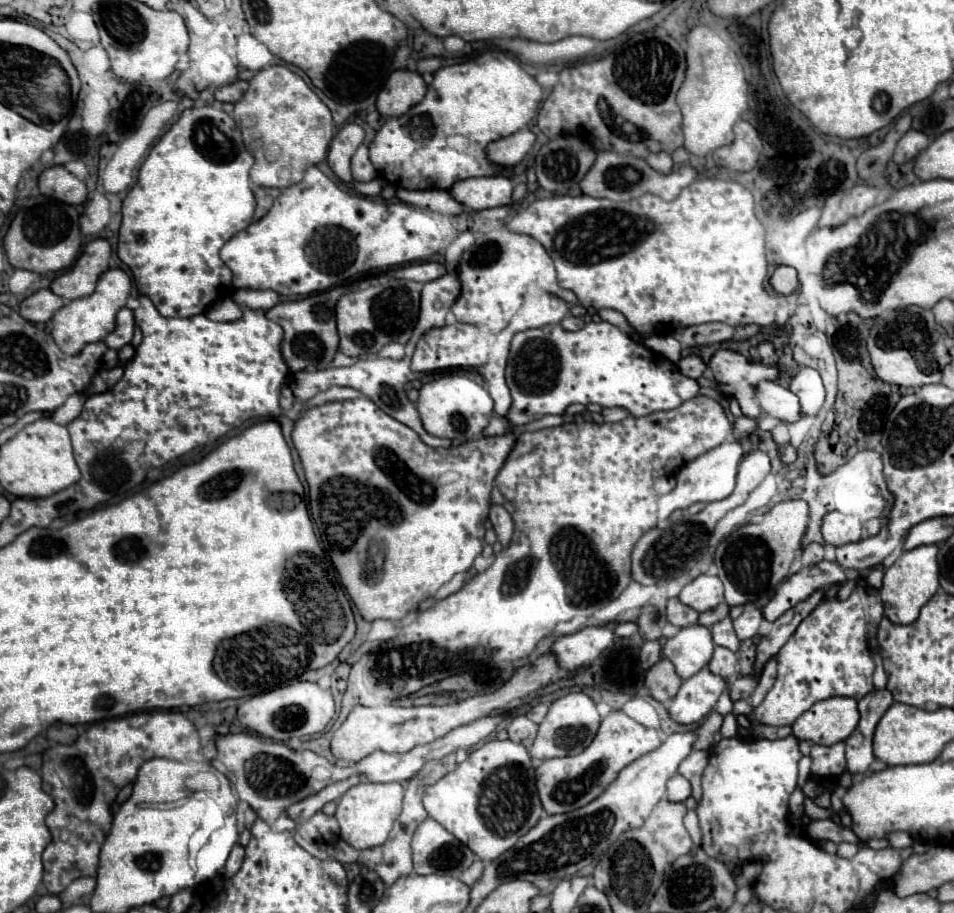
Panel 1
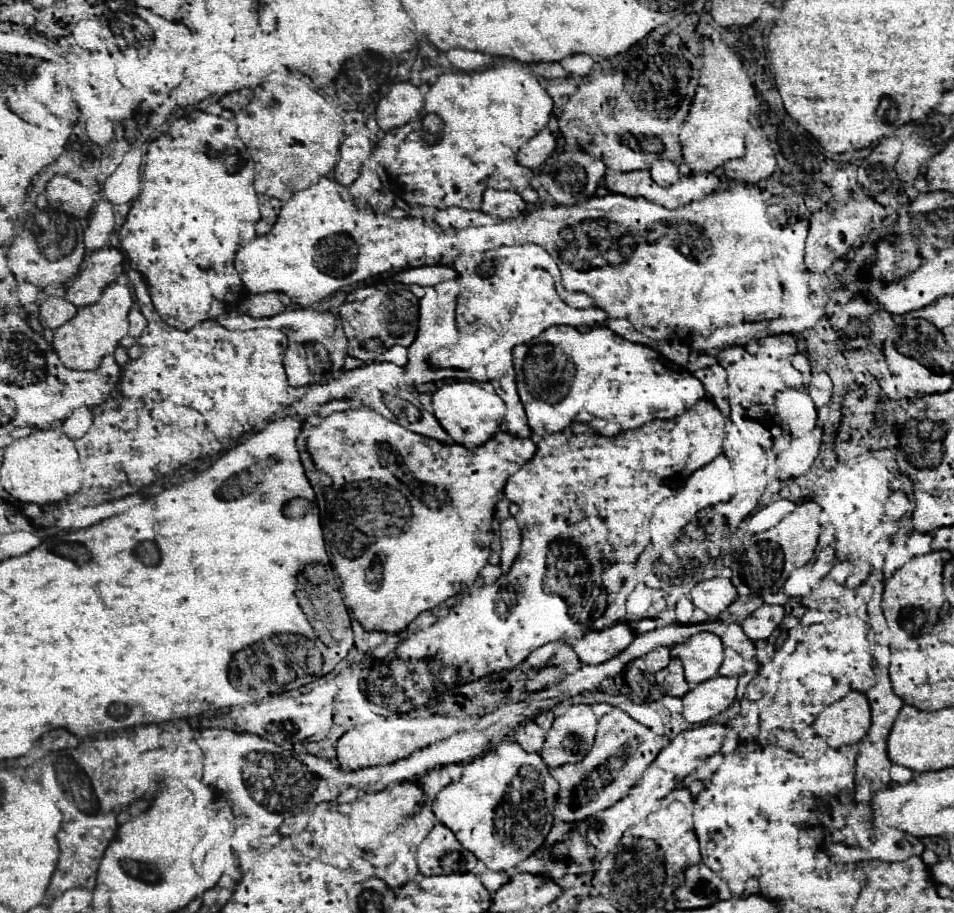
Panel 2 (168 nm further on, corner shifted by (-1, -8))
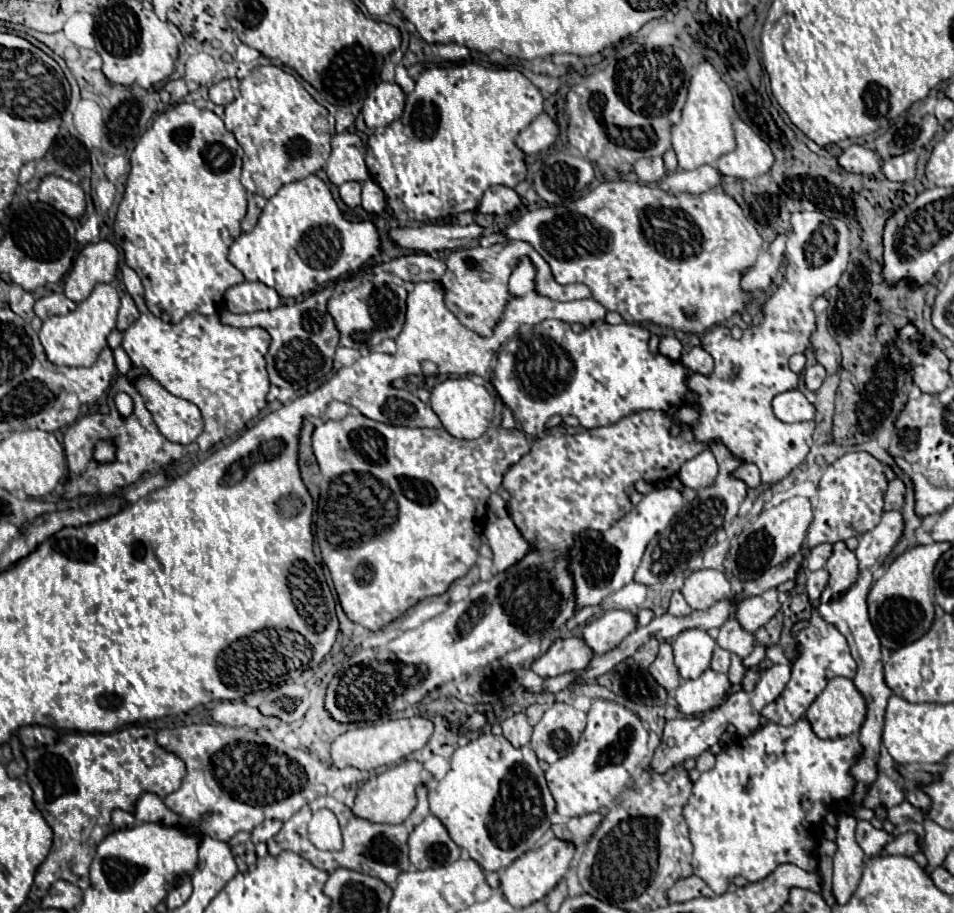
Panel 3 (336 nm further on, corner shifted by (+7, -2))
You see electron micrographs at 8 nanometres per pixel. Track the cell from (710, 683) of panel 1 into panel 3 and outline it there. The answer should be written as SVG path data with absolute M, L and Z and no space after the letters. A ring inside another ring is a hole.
M706 670L694 680L684 680L676 688L676 702L682 714L702 714L716 708L730 688L728 676Z

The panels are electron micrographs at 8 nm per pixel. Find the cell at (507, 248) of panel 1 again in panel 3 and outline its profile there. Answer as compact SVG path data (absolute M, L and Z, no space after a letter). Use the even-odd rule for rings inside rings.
M508 240L504 244L494 244L490 248L476 246L476 248L454 250L448 256L448 260L446 260L448 270L446 270L444 278L440 280L442 286L444 286L444 292L446 292L446 306L448 306L448 310L466 328L470 328L472 332L476 332L480 336L490 336L494 326L496 326L496 322L502 316L502 310L504 310L508 298L510 298L510 294L508 294L510 272L512 272L512 268L518 264L518 260L522 256L528 256L534 262L534 266L538 268L536 288L538 288L538 292L542 292L542 296L548 296L548 298L558 300L558 302L582 300L582 298L590 298L592 296L588 286L584 286L584 284L568 284L568 286L556 284L556 280L554 280L554 276L550 272L550 266L546 264L546 260L528 242Z

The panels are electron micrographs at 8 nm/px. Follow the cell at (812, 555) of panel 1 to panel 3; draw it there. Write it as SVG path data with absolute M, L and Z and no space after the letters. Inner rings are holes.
M832 544L814 546L814 548L810 550L810 554L806 556L806 568L808 568L808 570L820 570L820 568L824 568L830 552L832 552Z

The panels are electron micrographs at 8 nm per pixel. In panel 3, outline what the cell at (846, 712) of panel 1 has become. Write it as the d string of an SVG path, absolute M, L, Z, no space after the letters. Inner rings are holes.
M832 678L824 692L812 702L812 706L806 712L806 718L818 738L838 738L838 736L850 736L856 734L864 722L866 716L866 704L862 694L856 690L854 682L850 678Z

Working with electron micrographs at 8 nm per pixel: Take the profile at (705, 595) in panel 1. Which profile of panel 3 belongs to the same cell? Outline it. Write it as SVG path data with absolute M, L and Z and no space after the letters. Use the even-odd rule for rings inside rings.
M698 570L686 578L682 586L682 594L690 608L706 610L714 602L728 598L732 592L730 592L730 582L724 572Z

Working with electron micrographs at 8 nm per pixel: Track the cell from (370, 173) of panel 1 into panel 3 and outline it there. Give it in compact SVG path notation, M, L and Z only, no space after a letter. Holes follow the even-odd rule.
M344 182L340 186L340 198L348 206L358 206L360 204L360 190L362 190L362 184L360 182Z

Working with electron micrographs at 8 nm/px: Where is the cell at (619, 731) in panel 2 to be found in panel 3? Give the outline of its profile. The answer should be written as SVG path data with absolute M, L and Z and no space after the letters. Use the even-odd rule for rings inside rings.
M594 700L588 710L588 724L574 752L560 758L546 770L548 788L562 816L582 816L610 808L630 784L648 754L648 730L640 718L624 706L608 700Z

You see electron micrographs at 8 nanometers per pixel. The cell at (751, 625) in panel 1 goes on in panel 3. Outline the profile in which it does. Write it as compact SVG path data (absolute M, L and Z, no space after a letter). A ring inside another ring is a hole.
M766 590L760 596L746 598L738 604L736 618L744 630L754 634L760 626L764 626L776 612L780 610L778 602L778 592L776 590Z

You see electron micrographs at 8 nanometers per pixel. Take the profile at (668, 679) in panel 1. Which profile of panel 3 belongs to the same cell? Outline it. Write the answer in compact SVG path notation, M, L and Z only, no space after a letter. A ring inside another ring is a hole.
M668 642L660 644L660 652L658 658L650 664L648 672L652 674L652 678L664 686L666 690L674 690L680 684L680 676L678 676L678 668L674 666L674 656L672 656L672 648Z

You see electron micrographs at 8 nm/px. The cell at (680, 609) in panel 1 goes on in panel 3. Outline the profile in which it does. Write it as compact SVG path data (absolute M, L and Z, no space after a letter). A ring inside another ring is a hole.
M676 590L676 592L672 594L672 600L670 600L670 608L668 608L668 612L670 612L672 616L688 616L688 614L692 612L692 608L686 604L686 600L684 600L684 596L682 596L680 590Z

